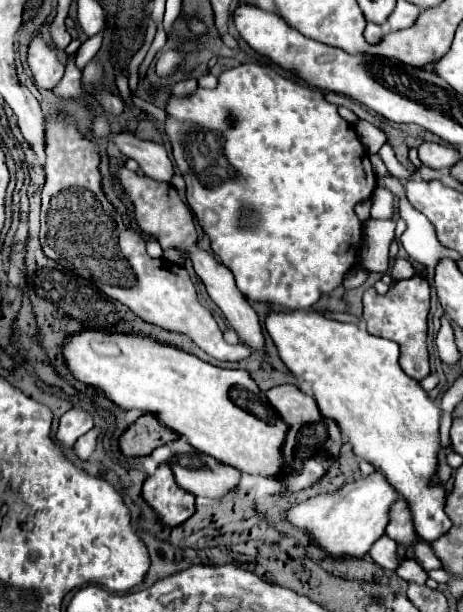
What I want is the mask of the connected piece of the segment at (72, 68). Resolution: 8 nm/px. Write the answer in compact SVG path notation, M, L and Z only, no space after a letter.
M73 57L67 59L67 71L65 71L63 79L51 91L59 99L81 99L83 97L83 91L81 91L81 71L75 65Z

